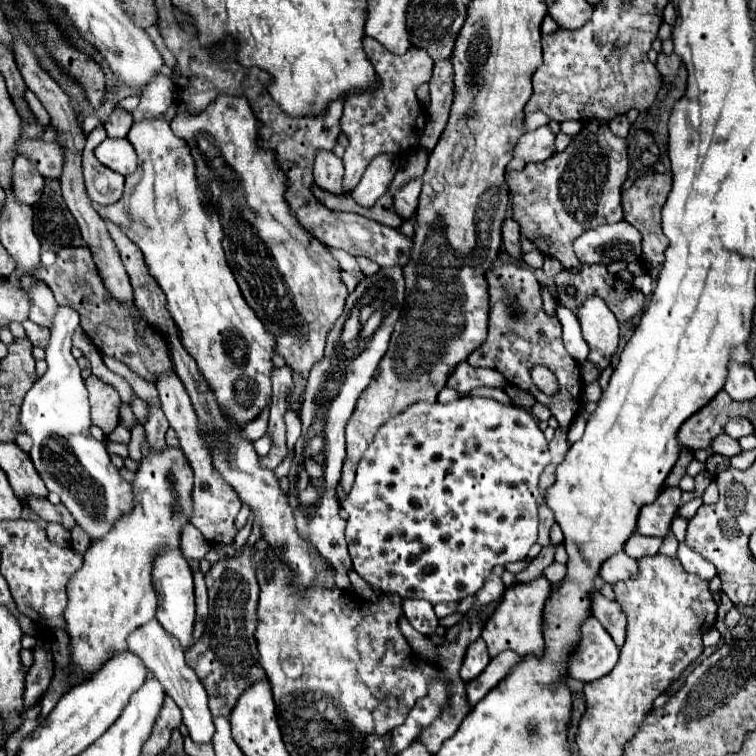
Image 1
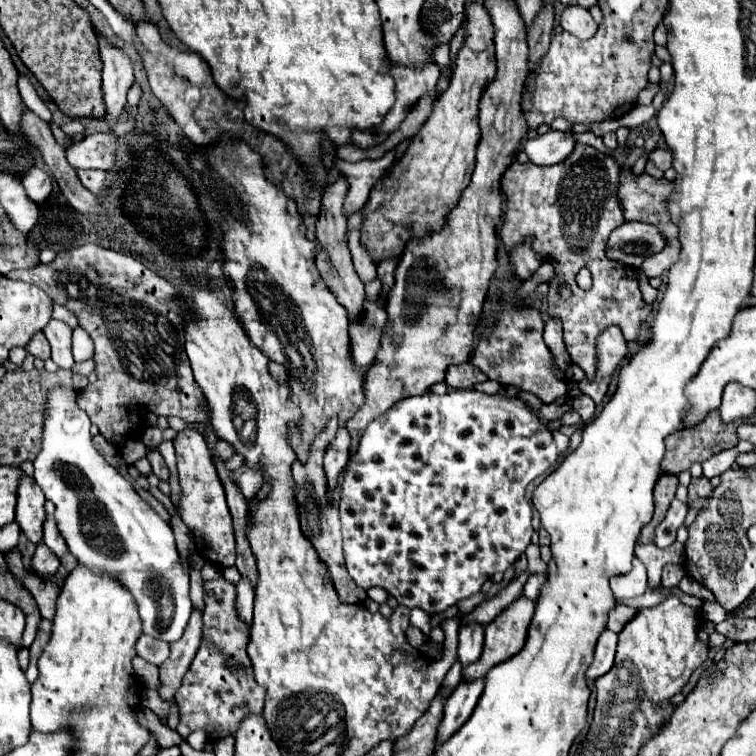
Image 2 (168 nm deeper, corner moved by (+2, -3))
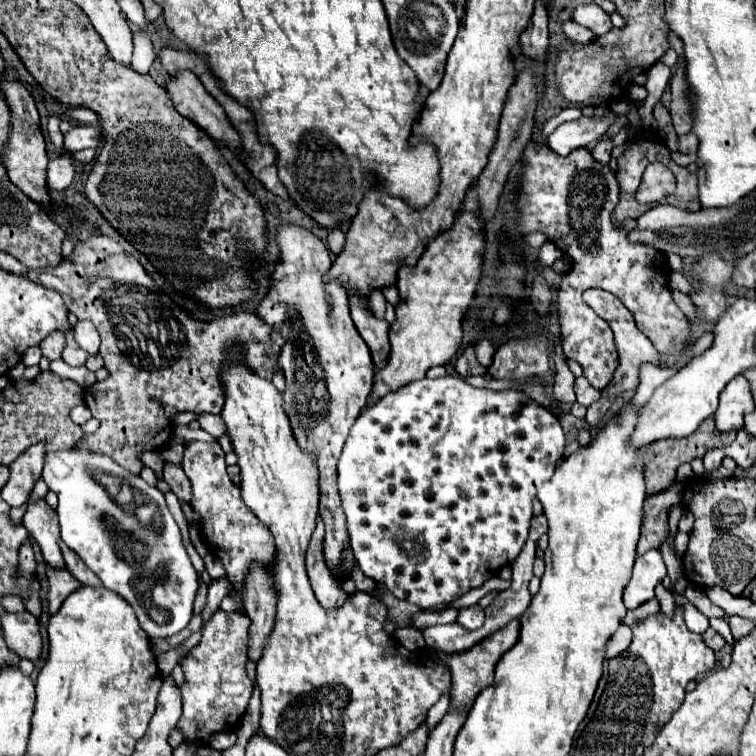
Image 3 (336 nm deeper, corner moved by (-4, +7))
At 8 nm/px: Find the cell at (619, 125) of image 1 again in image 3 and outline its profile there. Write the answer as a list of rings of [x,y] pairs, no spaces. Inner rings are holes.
[[[602,139],[596,143],[596,147],[592,149],[592,157],[602,163],[602,165],[608,165],[610,161],[610,151],[612,151],[612,141],[610,139]]]

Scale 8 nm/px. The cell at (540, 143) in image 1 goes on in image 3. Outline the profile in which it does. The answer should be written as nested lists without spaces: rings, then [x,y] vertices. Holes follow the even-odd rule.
[[[610,113],[602,117],[580,117],[576,121],[562,123],[548,137],[548,147],[558,155],[568,155],[570,151],[580,147],[592,147],[606,135],[608,127],[614,121],[616,121],[616,115]]]

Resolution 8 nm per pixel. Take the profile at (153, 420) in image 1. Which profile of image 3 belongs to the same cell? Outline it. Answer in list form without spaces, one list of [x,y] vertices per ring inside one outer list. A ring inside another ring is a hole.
[[[166,463],[162,475],[164,475],[164,481],[170,485],[172,493],[174,493],[180,501],[190,503],[192,489],[190,489],[190,481],[188,481],[186,473],[184,473],[180,467],[176,467],[176,465],[172,465],[172,463]]]

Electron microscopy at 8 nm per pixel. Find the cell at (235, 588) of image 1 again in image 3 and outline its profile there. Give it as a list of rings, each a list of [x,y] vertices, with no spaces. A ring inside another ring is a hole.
[[[218,609],[204,625],[202,641],[182,659],[182,717],[176,729],[182,731],[184,741],[208,743],[214,733],[234,731],[240,717],[246,713],[254,689],[254,683],[246,675],[248,627],[250,619],[246,615],[226,613]]]

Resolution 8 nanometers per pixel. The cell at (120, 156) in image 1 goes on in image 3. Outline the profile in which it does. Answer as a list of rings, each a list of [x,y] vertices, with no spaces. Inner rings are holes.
[[[74,125],[68,129],[68,133],[64,133],[64,151],[74,153],[74,151],[80,151],[86,147],[96,149],[100,141],[102,141],[102,133],[96,127]]]

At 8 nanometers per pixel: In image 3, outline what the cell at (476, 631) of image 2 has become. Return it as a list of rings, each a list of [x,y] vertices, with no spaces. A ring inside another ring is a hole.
[[[472,605],[472,607],[464,607],[458,611],[458,623],[470,631],[480,629],[484,623],[484,611],[480,609],[480,605]]]

